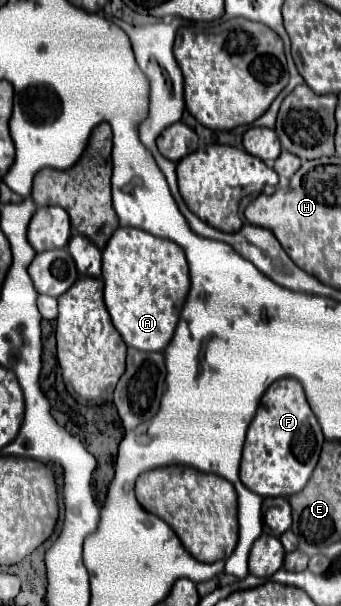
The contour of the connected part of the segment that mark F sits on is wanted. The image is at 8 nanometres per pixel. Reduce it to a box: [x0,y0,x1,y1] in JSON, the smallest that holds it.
[239,379,323,497]

